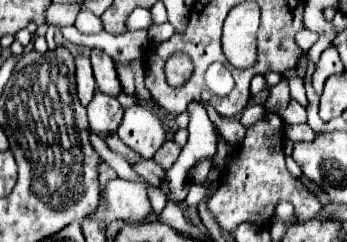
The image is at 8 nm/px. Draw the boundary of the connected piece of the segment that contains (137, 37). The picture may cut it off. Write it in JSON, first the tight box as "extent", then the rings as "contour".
{"extent":[53,25,148,63],"contour":[[[73,25],[71,27],[53,27],[59,31],[67,41],[75,45],[87,45],[87,47],[97,47],[105,51],[113,61],[119,63],[129,63],[133,59],[141,59],[148,49],[148,31],[127,31],[123,35],[111,35],[111,33],[95,33],[95,35],[85,35],[79,33]]]}

